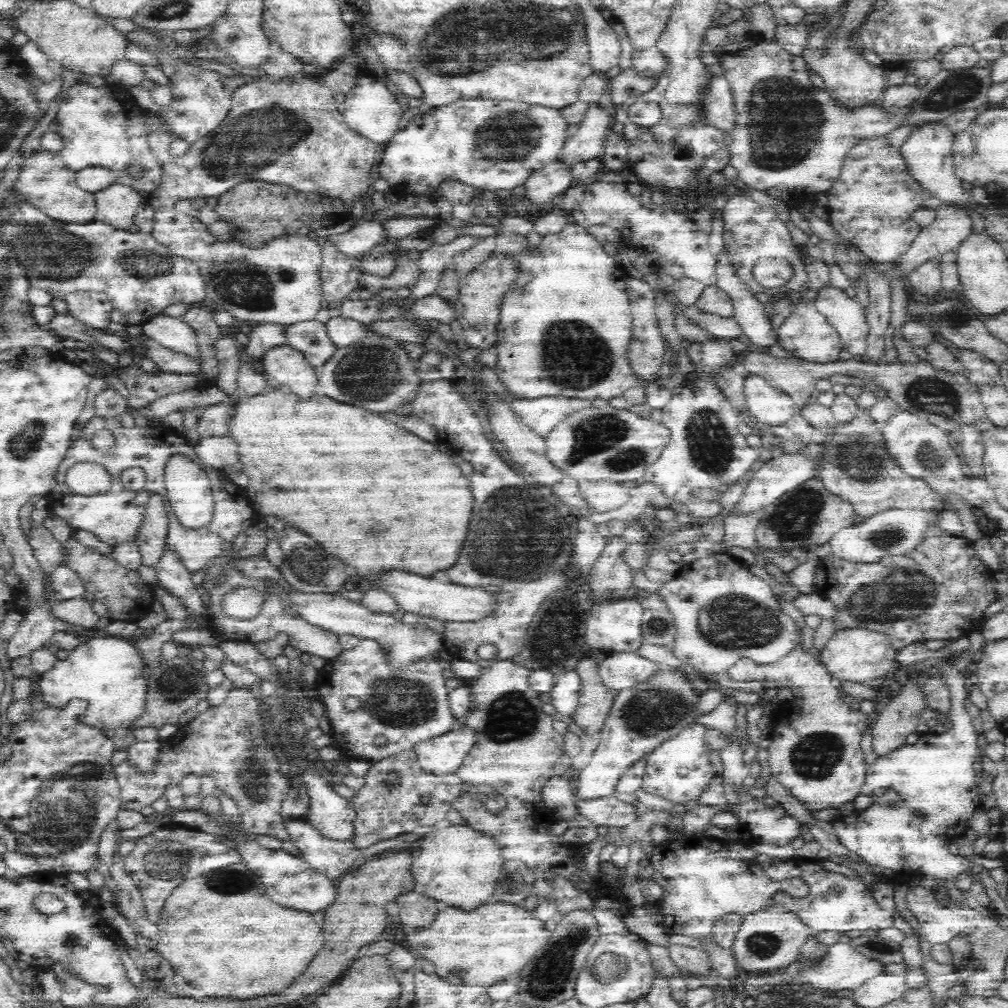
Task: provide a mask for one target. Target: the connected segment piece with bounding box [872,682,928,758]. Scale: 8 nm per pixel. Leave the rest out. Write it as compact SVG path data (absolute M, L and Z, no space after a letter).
M910 682L894 698L890 698L882 714L876 716L876 724L872 728L872 748L878 758L888 758L892 752L898 752L906 746L906 736L916 732L920 714L928 708L920 690L918 682Z

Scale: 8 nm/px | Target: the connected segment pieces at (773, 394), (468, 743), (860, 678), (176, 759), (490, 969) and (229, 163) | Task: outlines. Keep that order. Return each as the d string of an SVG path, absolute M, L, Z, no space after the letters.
M748 376L744 394L750 416L764 428L784 426L798 414L794 400L784 390L774 388L764 376Z
M456 728L444 736L434 740L422 740L414 746L418 756L418 764L426 774L440 778L454 778L454 774L464 764L466 754L474 746L474 732L464 728Z
M838 628L838 632L834 632L818 652L818 660L824 664L834 682L870 684L872 680L888 676L888 672L894 668L892 662L896 660L896 652L890 644L890 636L884 632L870 628Z
M232 690L222 706L202 712L188 726L180 728L174 736L162 742L162 752L152 774L138 774L126 762L116 766L118 782L122 788L122 806L140 812L154 800L162 798L162 790L170 780L180 780L184 774L194 772L202 776L214 776L218 784L218 794L228 794L242 816L242 830L250 836L268 834L280 842L290 842L284 828L282 802L286 800L290 786L290 776L280 774L280 760L274 756L272 748L264 742L264 724L260 718L262 698L256 690Z
M482 904L474 910L446 908L424 928L408 930L404 938L416 958L428 960L440 978L450 984L492 986L512 972L522 970L534 952L548 944L552 932L546 930L530 910L516 904Z
M258 80L238 88L238 92L234 92L230 116L222 122L218 132L196 140L186 152L186 156L180 156L170 164L162 164L162 192L158 196L152 196L152 206L158 210L174 208L180 200L220 200L222 194L246 180L264 180L268 184L286 184L304 194L338 198L350 204L352 208L352 204L356 204L356 200L370 190L370 176L374 174L374 168L378 164L380 146L376 142L362 138L344 124L344 116L342 112L338 112L342 108L336 108L338 104L334 102L334 98L336 96L332 94L332 90L328 90L322 84L316 84L314 80L274 84L270 80Z

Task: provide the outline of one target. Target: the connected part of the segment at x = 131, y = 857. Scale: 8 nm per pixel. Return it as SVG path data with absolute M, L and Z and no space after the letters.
M170 826L168 830L154 830L152 834L138 838L134 850L126 856L124 874L140 888L144 900L144 914L150 924L158 924L160 910L184 880L202 876L204 872L214 872L216 868L228 868L242 862L238 850L228 848L220 838L208 832L198 832L184 826Z

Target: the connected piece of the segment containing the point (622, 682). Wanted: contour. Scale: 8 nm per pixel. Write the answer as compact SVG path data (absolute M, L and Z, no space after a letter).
M634 652L612 654L600 664L600 680L608 690L622 692L640 682L646 682L658 668L660 664Z

